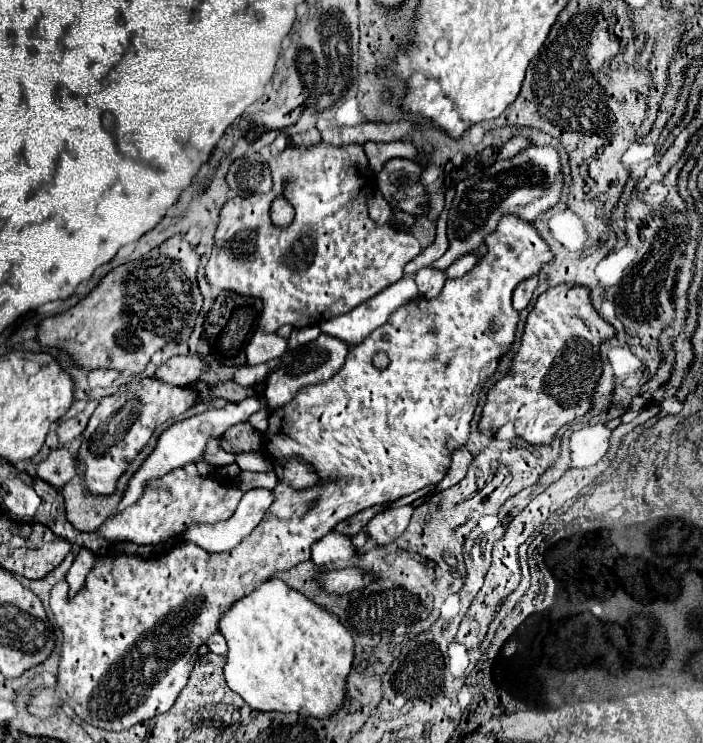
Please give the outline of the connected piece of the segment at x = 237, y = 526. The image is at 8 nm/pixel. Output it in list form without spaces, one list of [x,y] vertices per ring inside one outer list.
[[[252,488],[248,492],[244,492],[234,516],[226,522],[214,522],[214,524],[194,524],[190,526],[184,534],[178,534],[176,540],[180,542],[192,542],[192,544],[198,544],[200,548],[204,548],[206,552],[226,552],[226,550],[232,550],[236,544],[242,542],[244,536],[248,536],[260,522],[262,522],[262,516],[266,514],[266,508],[274,502],[274,490],[268,490],[268,488]]]

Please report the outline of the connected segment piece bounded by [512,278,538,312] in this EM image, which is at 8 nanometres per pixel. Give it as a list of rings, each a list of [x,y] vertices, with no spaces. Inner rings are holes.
[[[530,278],[530,280],[526,280],[526,282],[522,282],[516,290],[514,290],[514,296],[512,296],[512,302],[514,304],[518,304],[518,306],[514,306],[514,310],[524,310],[526,306],[528,306],[528,302],[530,302],[530,298],[532,298],[532,292],[534,292],[534,288],[538,286],[538,278]]]

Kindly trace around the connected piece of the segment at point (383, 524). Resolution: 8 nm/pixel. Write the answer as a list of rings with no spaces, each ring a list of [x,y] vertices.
[[[398,506],[398,508],[388,508],[380,514],[376,514],[368,526],[366,532],[370,538],[374,538],[380,546],[394,542],[408,526],[410,516],[412,516],[412,506]]]

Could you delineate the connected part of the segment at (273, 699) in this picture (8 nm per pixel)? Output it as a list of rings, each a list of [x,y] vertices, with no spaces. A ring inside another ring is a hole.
[[[270,578],[252,594],[240,598],[220,620],[220,634],[228,642],[224,678],[230,690],[240,694],[244,702],[262,712],[296,712],[302,716],[330,718],[346,700],[346,678],[354,662],[352,634],[334,614],[328,614],[304,594],[288,588],[282,580]]]

